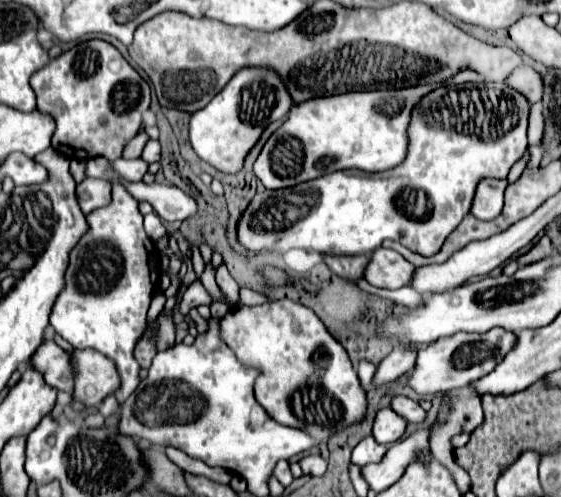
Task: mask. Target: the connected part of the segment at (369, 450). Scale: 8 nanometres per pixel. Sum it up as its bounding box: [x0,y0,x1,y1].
[351,436,387,466]

